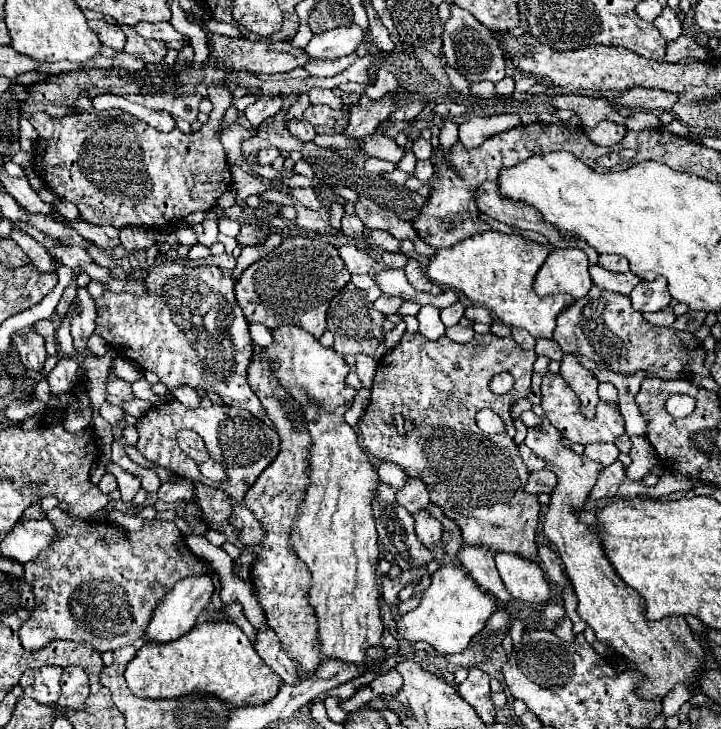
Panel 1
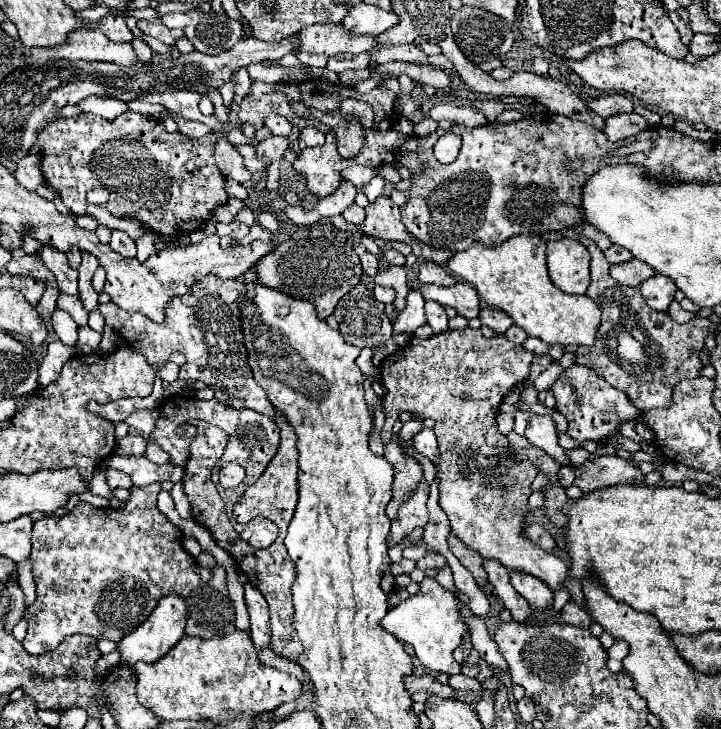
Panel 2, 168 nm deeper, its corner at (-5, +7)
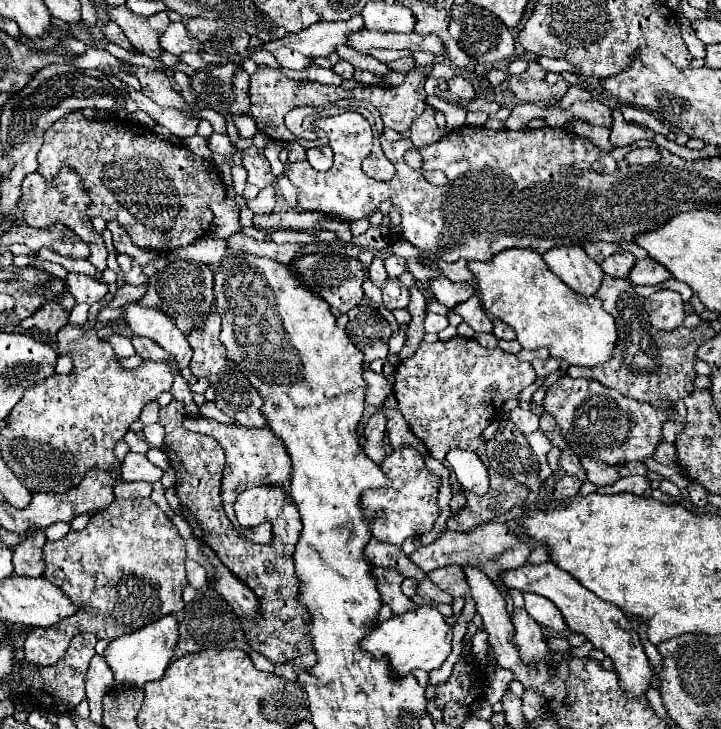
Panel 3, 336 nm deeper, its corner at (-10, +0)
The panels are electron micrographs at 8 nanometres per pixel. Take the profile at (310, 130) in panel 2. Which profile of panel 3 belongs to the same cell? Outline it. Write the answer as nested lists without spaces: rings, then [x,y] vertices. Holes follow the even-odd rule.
[[[329,145],[307,149],[307,161],[315,171],[329,171],[333,163],[333,151]]]

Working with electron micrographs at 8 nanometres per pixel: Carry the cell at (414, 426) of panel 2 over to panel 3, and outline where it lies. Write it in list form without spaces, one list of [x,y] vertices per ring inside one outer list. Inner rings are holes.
[[[409,445],[389,449],[379,467],[383,469],[391,485],[383,489],[367,489],[361,495],[361,507],[365,519],[371,525],[371,535],[379,541],[401,545],[407,537],[417,537],[431,531],[435,519],[441,513],[441,509],[437,507],[439,479],[425,469],[421,453]]]

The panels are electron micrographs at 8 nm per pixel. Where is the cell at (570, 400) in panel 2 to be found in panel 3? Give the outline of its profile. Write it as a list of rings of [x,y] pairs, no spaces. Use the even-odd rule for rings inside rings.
[[[561,377],[547,389],[543,409],[561,427],[563,439],[579,457],[591,457],[607,465],[621,465],[629,461],[647,461],[653,457],[655,447],[663,441],[663,423],[669,421],[663,409],[651,403],[641,403],[619,395],[591,379]]]

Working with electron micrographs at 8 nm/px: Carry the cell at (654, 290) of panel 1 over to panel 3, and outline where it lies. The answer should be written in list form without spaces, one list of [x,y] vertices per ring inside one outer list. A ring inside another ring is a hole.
[[[663,289],[645,299],[645,311],[655,329],[673,331],[683,325],[683,299],[677,291]]]

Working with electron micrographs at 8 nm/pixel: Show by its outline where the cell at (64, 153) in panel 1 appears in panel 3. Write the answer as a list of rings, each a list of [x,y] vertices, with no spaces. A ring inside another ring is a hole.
[[[81,111],[59,119],[59,123],[55,123],[43,139],[43,147],[39,151],[39,173],[51,181],[63,165],[69,165],[81,175],[91,197],[91,207],[87,207],[89,217],[101,215],[105,221],[119,221],[135,247],[151,249],[159,255],[187,247],[207,235],[213,225],[213,211],[209,209],[209,203],[223,201],[227,195],[225,185],[211,161],[193,155],[185,145],[163,141],[151,129],[127,119],[87,119]]]

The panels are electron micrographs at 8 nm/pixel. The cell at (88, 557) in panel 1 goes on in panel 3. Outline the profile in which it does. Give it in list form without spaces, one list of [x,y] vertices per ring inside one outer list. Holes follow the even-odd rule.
[[[115,499],[107,511],[89,519],[83,531],[69,531],[59,541],[45,543],[45,573],[43,577],[55,583],[71,601],[81,605],[81,611],[55,627],[35,627],[25,641],[25,661],[37,667],[49,667],[61,659],[69,641],[79,631],[91,631],[97,639],[117,639],[125,633],[133,633],[149,623],[155,623],[163,615],[179,613],[185,605],[181,593],[187,585],[185,577],[185,541],[179,535],[171,519],[151,499]]]

